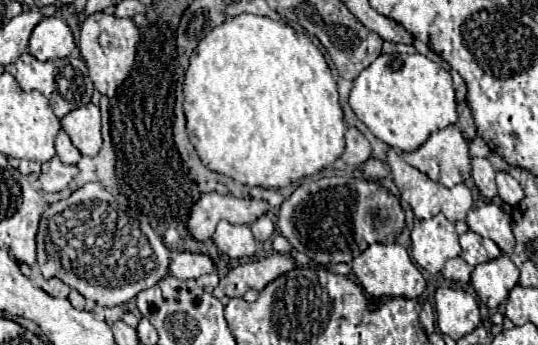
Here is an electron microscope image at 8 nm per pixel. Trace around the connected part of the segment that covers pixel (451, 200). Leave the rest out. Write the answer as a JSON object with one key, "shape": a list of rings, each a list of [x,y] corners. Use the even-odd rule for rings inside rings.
{"shape":[[[389,149],[389,153],[387,153],[387,163],[389,163],[389,169],[393,173],[393,181],[395,181],[397,189],[401,191],[401,199],[405,199],[411,205],[417,219],[431,219],[437,213],[443,213],[451,223],[467,219],[467,213],[473,207],[473,197],[471,197],[471,191],[469,191],[469,187],[465,183],[455,185],[453,189],[449,189],[449,187],[441,185],[441,183],[435,183],[429,177],[425,177],[421,171],[407,165],[403,161],[403,157],[393,149]]]}

